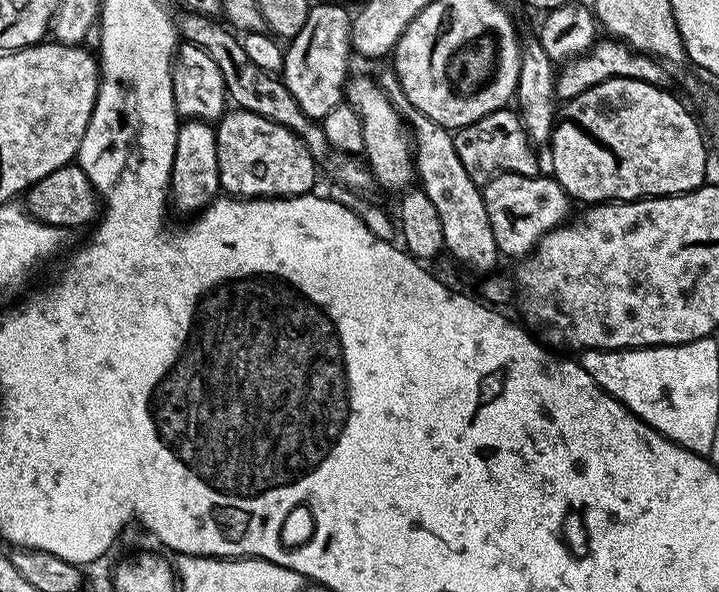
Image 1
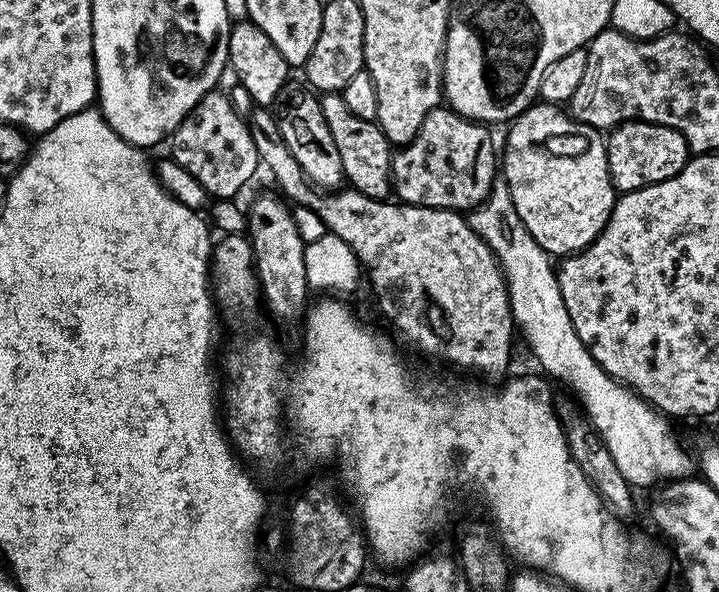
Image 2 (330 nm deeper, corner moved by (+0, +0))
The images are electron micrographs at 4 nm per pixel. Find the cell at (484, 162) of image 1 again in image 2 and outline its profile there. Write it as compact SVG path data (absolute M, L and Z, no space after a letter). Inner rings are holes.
M441 106L430 110L411 142L392 153L392 187L395 195L405 204L441 208L447 212L467 214L477 208L498 183L498 144L492 141L487 131L491 132L483 123L459 116L453 108Z

